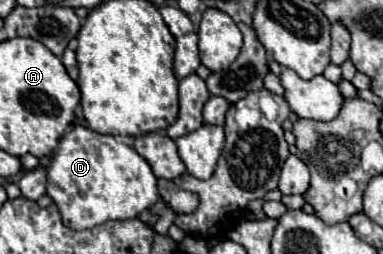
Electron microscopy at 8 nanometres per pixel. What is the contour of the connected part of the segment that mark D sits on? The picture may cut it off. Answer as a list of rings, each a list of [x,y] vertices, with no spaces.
[[[73,127],[73,131],[61,137],[47,171],[47,195],[55,201],[63,223],[71,229],[91,229],[109,219],[133,219],[161,197],[157,177],[133,147],[87,127]]]

